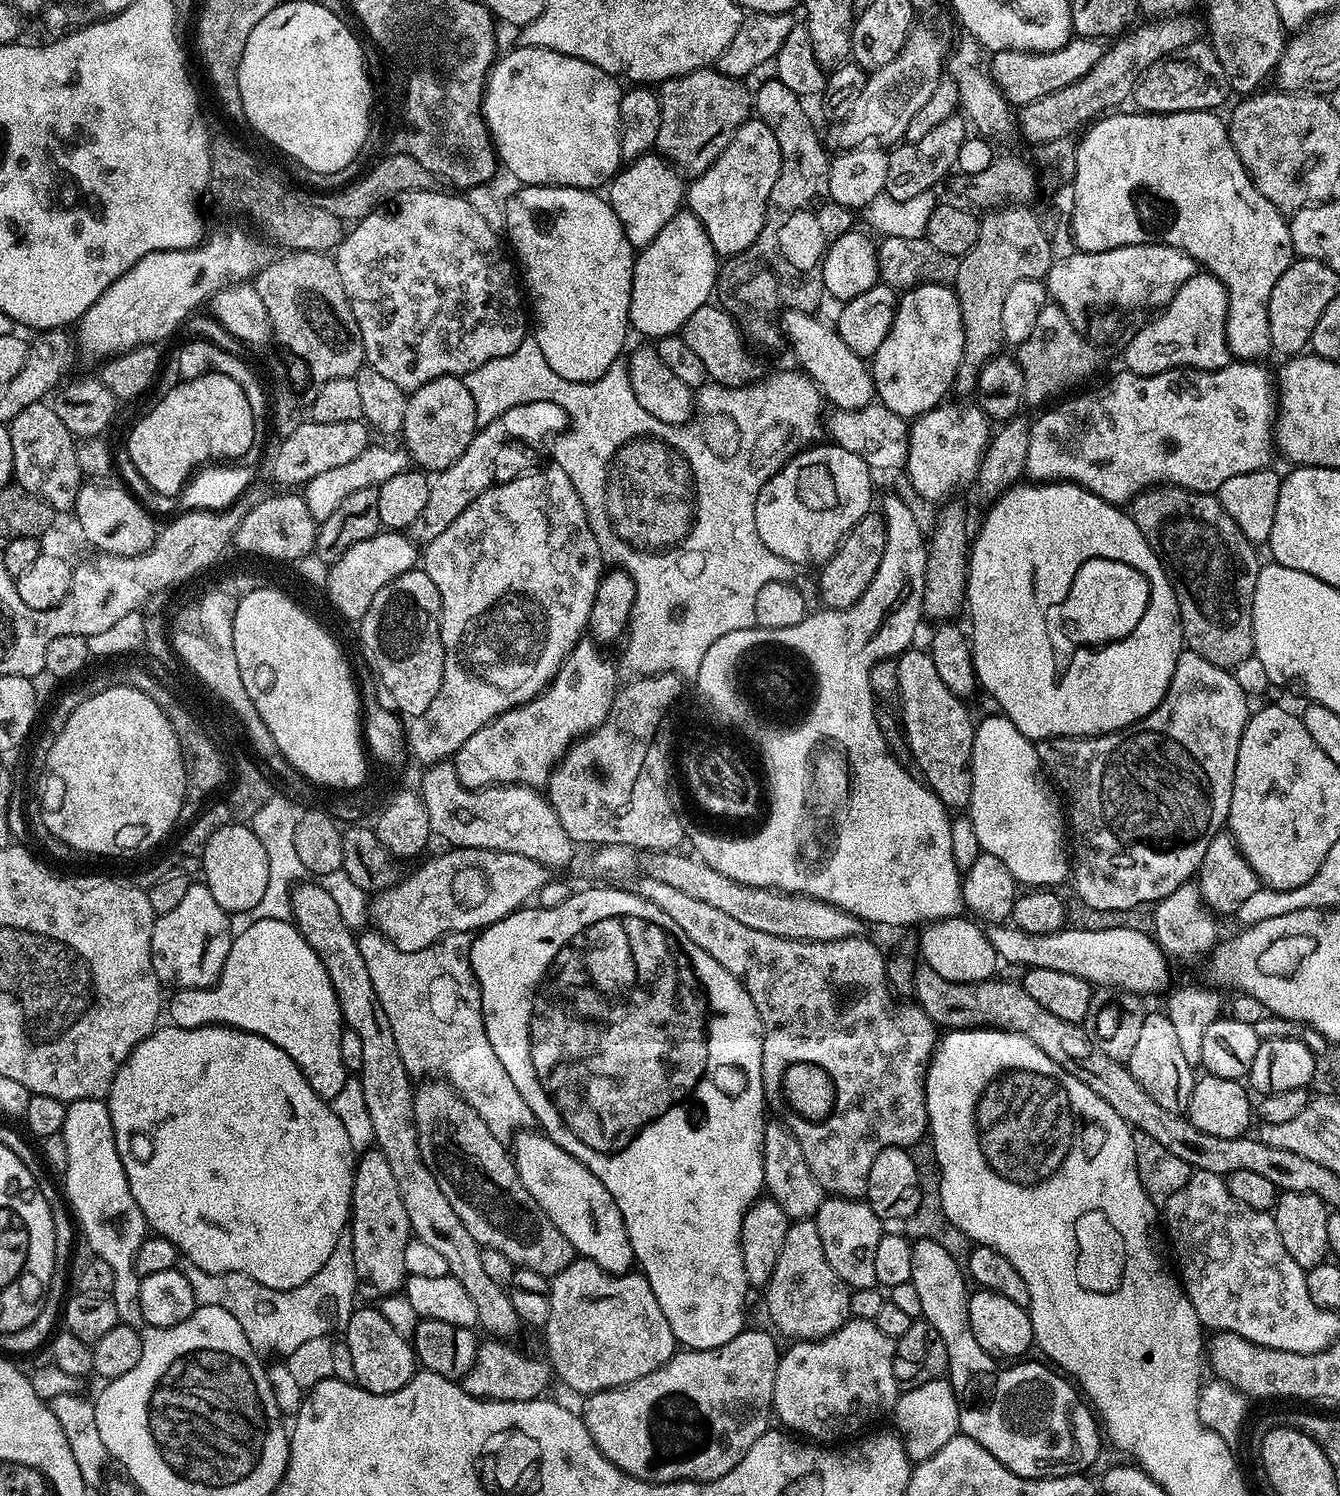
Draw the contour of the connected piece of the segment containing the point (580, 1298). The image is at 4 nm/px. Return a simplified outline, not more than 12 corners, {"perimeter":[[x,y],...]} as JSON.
{"perimeter":[[577,1258],[542,1325],[579,1394],[646,1378],[678,1345],[643,1272]]}

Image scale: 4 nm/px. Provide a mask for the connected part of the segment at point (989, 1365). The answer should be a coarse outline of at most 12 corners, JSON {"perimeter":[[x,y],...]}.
{"perimeter":[[912,1245],[946,1346],[960,1432],[1038,1480],[1088,1470],[1093,1409],[1047,1363],[997,1361],[970,1330],[965,1269]]}

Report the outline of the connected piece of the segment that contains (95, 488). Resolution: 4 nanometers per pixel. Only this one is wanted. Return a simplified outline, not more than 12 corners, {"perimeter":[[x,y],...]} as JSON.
{"perimeter":[[84,482],[74,507],[97,553],[137,556],[158,524],[123,486]]}

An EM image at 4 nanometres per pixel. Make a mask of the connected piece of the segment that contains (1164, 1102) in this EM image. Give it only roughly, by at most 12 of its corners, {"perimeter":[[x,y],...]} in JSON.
{"perimeter":[[1163,1011],[1126,1063],[1158,1106],[1187,1113],[1194,1065]]}

